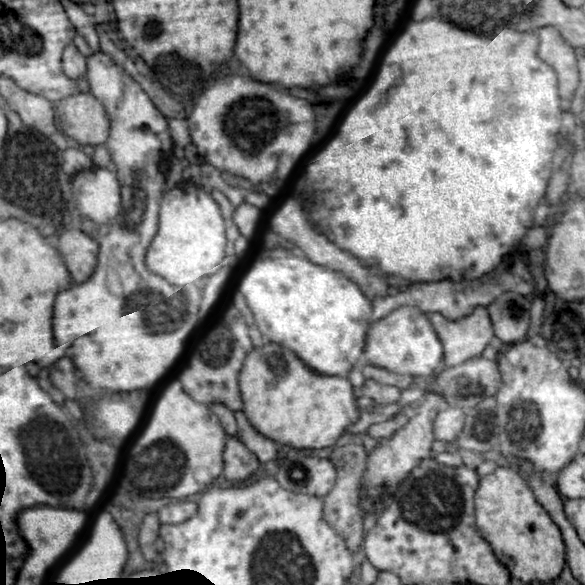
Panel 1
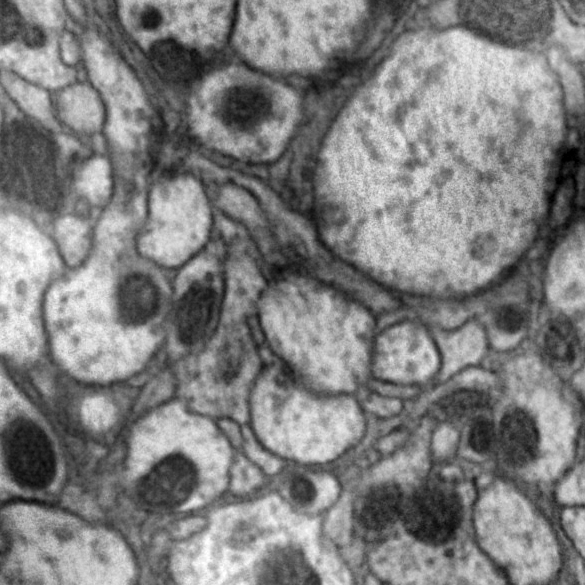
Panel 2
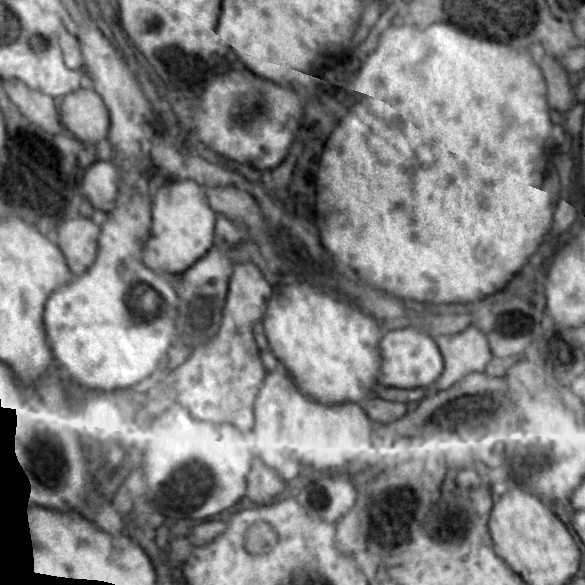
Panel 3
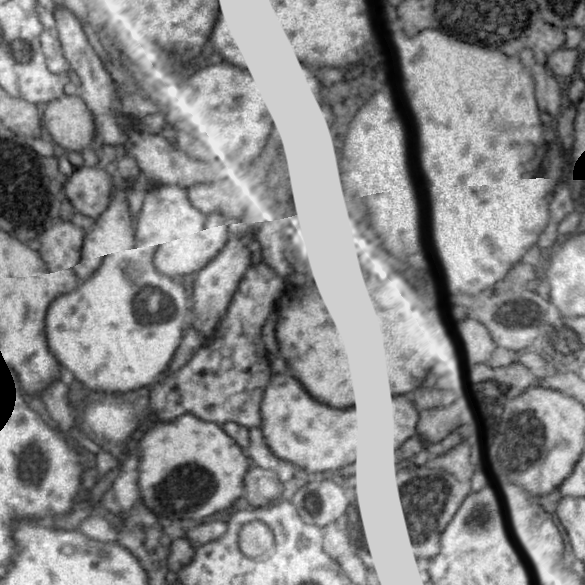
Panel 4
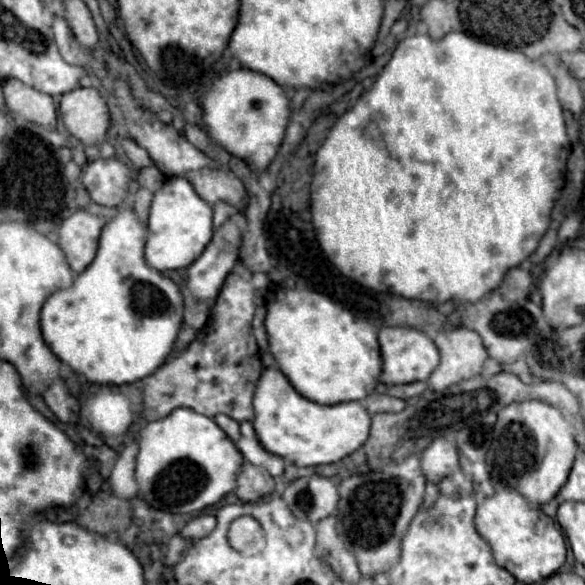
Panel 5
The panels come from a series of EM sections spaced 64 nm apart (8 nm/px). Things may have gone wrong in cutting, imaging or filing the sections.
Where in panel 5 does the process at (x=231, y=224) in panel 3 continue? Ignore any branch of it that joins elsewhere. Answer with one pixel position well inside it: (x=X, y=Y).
(x=223, y=210)

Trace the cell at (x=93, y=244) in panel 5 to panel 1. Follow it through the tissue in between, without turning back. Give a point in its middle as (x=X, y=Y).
(x=79, y=250)

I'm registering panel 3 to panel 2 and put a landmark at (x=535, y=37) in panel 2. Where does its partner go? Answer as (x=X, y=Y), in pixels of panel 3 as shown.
(x=520, y=32)

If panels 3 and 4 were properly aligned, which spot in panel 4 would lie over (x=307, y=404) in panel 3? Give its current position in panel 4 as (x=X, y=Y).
(x=317, y=404)

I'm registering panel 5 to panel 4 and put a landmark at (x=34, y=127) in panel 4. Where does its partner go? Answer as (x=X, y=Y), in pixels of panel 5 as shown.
(x=50, y=117)

